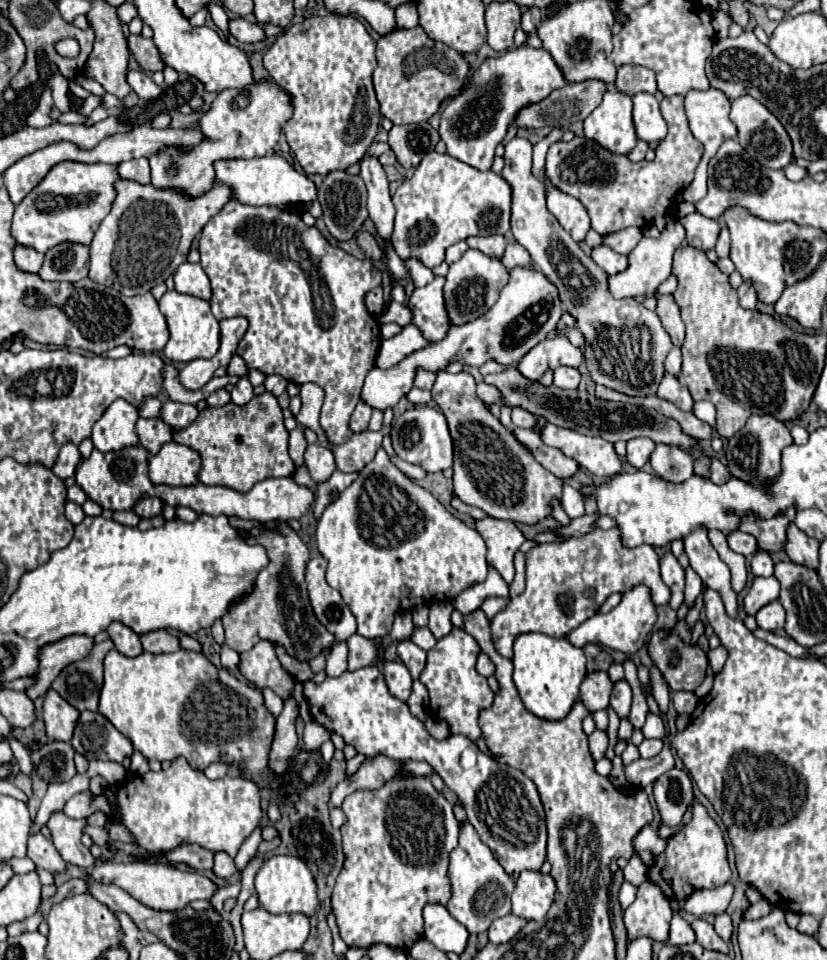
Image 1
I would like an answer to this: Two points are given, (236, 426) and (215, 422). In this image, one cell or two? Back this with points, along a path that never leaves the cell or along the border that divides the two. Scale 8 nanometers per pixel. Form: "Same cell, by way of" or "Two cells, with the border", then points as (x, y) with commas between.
Same cell, by way of (224, 431)

